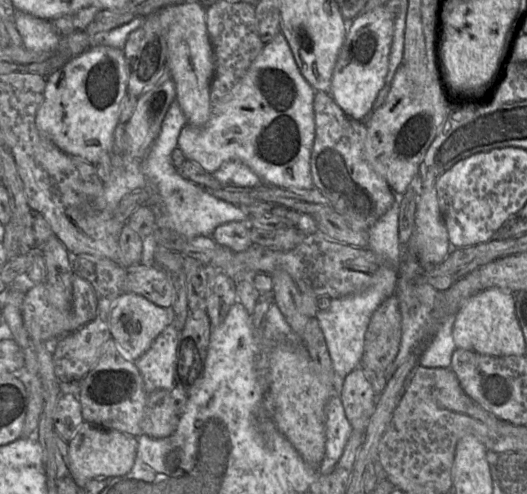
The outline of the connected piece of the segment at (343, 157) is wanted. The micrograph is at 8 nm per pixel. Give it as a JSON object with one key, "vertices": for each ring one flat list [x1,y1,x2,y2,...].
{"vertices":[[317,91,313,106,315,139,310,172,314,188,321,191,330,200,335,211,353,226,368,229,397,201,397,195,364,158,367,124,346,115,329,92]]}

